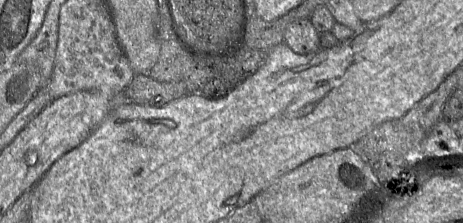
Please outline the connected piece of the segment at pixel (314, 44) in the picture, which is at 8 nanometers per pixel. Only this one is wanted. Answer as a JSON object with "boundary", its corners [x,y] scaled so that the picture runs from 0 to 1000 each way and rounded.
{"boundary":[[[670,85],[639,90],[622,112],[613,193],[641,242],[676,242],[695,220],[689,152]]]}

